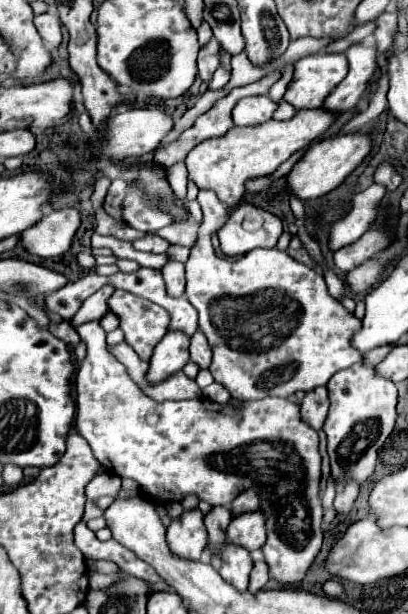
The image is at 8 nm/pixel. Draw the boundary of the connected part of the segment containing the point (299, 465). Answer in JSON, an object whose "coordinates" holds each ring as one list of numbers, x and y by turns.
{"coordinates":[[85,322,77,326,77,332,87,344,87,358,79,364,75,376,77,430,89,442,101,466,111,474,135,480,147,496,157,498,161,504,181,502,185,496,195,494,199,500,205,500,211,506,229,506,245,488,257,488,261,494,261,510,267,514,267,542,263,546,263,556,269,564,271,576,281,584,299,584,317,558,323,540,319,436,311,426,301,422,299,404,285,398,243,402,241,408,209,402,205,398,155,402,129,378,125,366,121,366,121,362,109,354,105,330,99,326,99,322]]}

